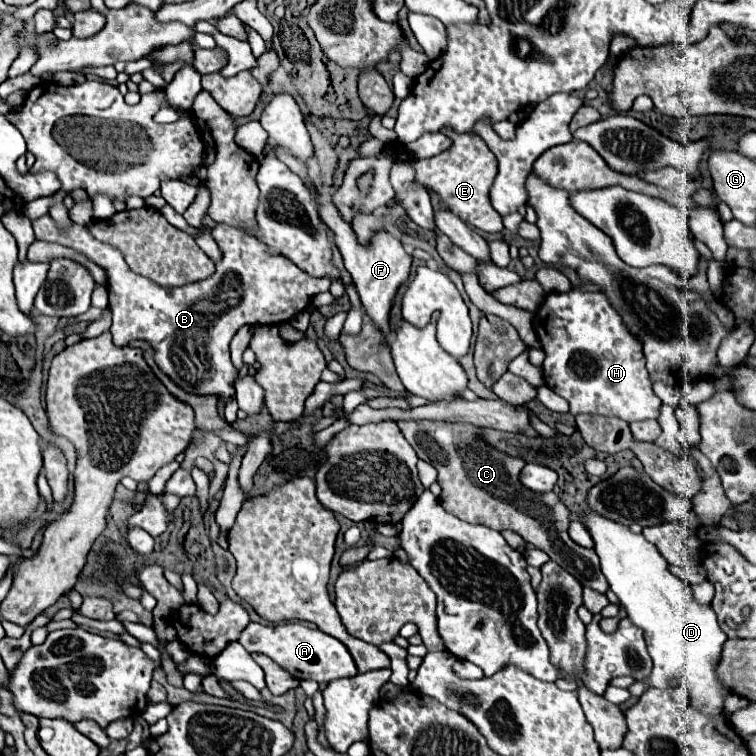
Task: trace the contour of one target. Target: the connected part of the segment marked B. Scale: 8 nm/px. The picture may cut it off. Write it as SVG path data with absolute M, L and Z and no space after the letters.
M44 215L32 225L36 239L72 247L108 271L110 311L114 315L110 331L116 347L126 347L132 341L148 341L154 349L156 365L178 387L194 395L216 395L224 405L234 397L234 379L238 375L238 369L230 361L230 341L236 331L242 325L286 323L298 311L306 309L314 295L330 289L328 279L304 275L288 259L268 255L246 231L224 223L212 229L212 237L222 251L222 259L214 263L212 277L184 287L162 287L136 275L116 247L94 239L88 229L76 223L70 229L58 229Z

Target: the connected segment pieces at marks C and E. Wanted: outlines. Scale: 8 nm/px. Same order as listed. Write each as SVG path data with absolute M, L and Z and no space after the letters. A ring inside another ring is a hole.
M408 419L398 421L398 427L412 449L420 451L418 457L422 453L428 455L428 461L436 467L438 483L442 485L442 495L438 501L448 513L466 523L486 525L496 531L516 531L524 541L548 553L552 561L574 575L582 587L590 587L598 593L608 591L608 583L600 571L596 551L572 543L568 535L570 511L566 505L556 497L556 493L534 493L520 483L518 475L526 465L524 459L510 457L488 445L482 439L480 427L476 425ZM494 495L500 495L500 499Z
M444 127L441 132L452 139L452 147L432 159L412 159L416 181L426 189L438 193L442 203L464 223L486 233L502 231L502 216L490 205L488 199L492 179L496 177L496 157L492 151L488 151L486 143L472 133L457 133L448 127Z

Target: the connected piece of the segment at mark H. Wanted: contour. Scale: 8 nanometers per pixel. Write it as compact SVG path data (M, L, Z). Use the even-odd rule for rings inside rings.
M580 289L550 293L534 315L534 331L546 353L544 381L570 403L572 415L598 413L628 423L658 417L662 401L652 391L642 347L606 295Z

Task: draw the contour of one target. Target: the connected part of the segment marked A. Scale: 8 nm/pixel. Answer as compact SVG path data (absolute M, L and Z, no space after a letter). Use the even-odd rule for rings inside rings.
M248 623L248 627L240 633L240 645L248 653L262 653L270 657L296 679L314 679L318 683L328 683L342 677L354 677L358 673L352 657L348 655L348 649L338 639L324 635L320 629L306 627L302 623L278 623L272 627Z

